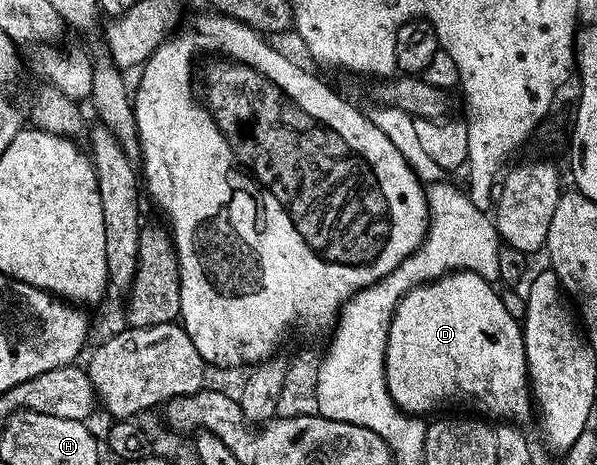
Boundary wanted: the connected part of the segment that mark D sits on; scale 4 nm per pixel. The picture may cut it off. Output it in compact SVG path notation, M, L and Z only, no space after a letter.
M446 273L440 277L438 281L429 281L426 285L418 285L417 288L411 290L401 302L397 304L395 315L391 319L391 327L389 328L389 342L385 348L385 378L387 379L387 387L393 402L399 406L405 413L410 415L426 415L433 409L433 405L465 405L469 404L474 409L474 414L484 415L486 418L501 417L506 422L525 423L535 409L534 402L531 400L531 386L529 384L529 368L527 367L527 359L525 358L525 344L523 343L523 325L522 322L516 321L508 313L501 302L501 293L493 290L494 286L490 282L485 281L479 275L474 273Z

